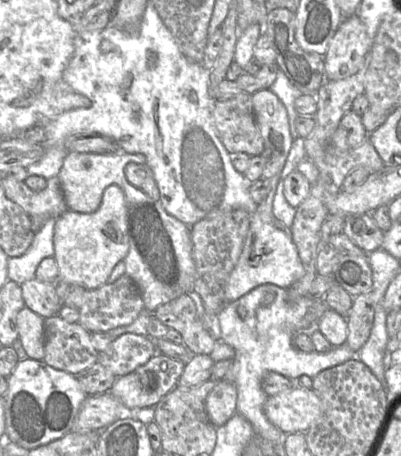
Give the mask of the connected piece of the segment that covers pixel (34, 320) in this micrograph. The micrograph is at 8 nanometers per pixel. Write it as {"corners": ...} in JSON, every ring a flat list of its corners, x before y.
{"corners":[[24,306,17,315,18,338,30,359,43,360,44,318]]}

